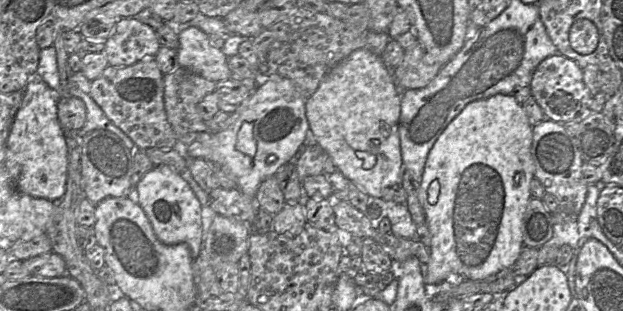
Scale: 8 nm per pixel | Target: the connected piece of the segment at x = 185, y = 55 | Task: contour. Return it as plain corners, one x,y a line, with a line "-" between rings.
195,26
179,28
177,57
183,67
208,80
219,82
231,77
228,57
211,45
208,35

